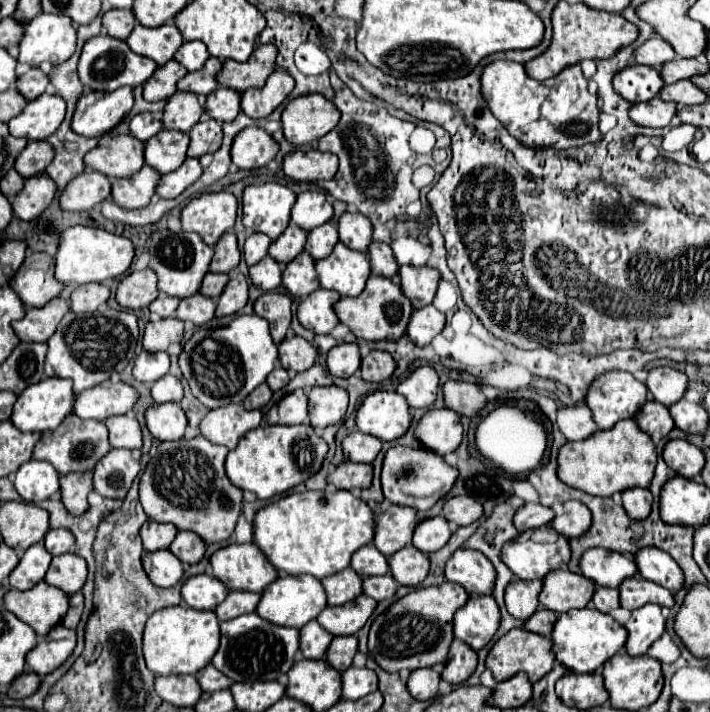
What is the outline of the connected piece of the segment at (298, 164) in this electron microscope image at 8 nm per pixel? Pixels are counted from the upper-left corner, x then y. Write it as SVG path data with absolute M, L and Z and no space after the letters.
M290 152L284 158L282 170L296 182L318 182L318 180L332 180L338 170L338 158L328 152Z

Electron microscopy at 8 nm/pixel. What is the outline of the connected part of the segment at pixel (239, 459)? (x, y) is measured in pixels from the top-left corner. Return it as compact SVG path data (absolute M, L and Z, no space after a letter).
M274 424L268 428L254 428L242 436L236 450L230 450L226 456L226 476L240 490L256 492L260 500L268 500L292 490L298 484L304 484L314 476L328 454L328 444L322 436L314 432L310 424L282 426Z

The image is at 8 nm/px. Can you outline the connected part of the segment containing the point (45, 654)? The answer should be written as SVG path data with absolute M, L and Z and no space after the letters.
M58 624L58 628L52 628L50 634L38 642L38 648L34 648L30 656L26 656L26 664L38 676L46 676L62 666L72 656L74 648L76 632Z

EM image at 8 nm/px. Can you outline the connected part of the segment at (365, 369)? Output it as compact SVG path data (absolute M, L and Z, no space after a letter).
M374 350L368 356L364 356L362 366L360 366L362 378L366 382L382 382L390 378L394 370L396 370L394 358L388 352L380 352L380 350Z

